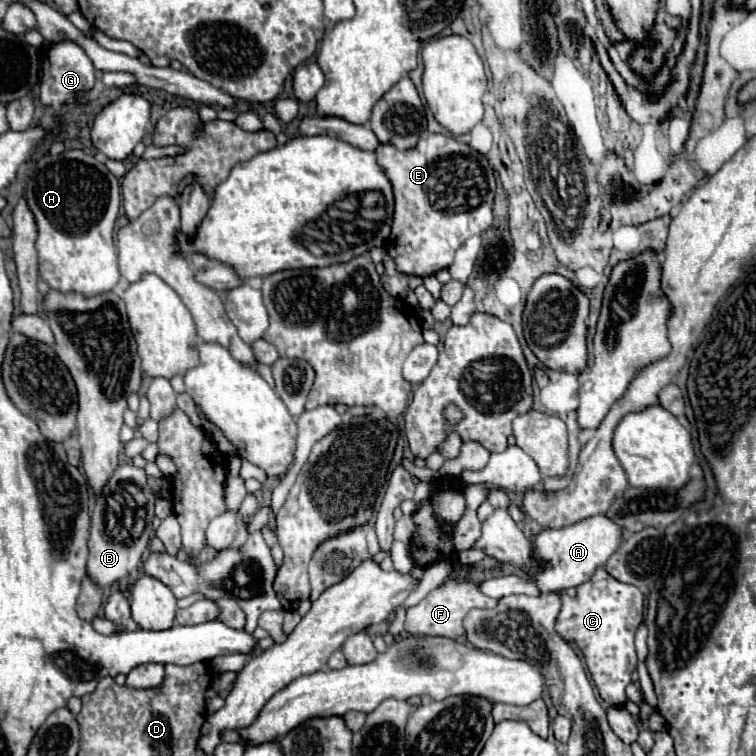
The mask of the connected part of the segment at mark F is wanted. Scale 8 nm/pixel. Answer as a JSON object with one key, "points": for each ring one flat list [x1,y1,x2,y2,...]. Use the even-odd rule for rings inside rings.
{"points":[[447,580,439,588,435,588,427,598,423,598,417,606,407,610,405,616,405,630,413,636,447,636,457,638,463,634,463,618,471,608,493,608,497,600,487,598,481,594,479,586,461,582,461,580]]}

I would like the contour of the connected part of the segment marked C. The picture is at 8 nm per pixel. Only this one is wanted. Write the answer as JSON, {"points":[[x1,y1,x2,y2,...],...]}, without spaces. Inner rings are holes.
{"points":[[597,568,591,580,577,586,577,598,563,594,557,632,581,648,601,698,611,706,619,706,627,700,625,686,631,682,631,672,637,666,633,636,643,622,643,602,645,596,637,586,617,582,605,568]]}

